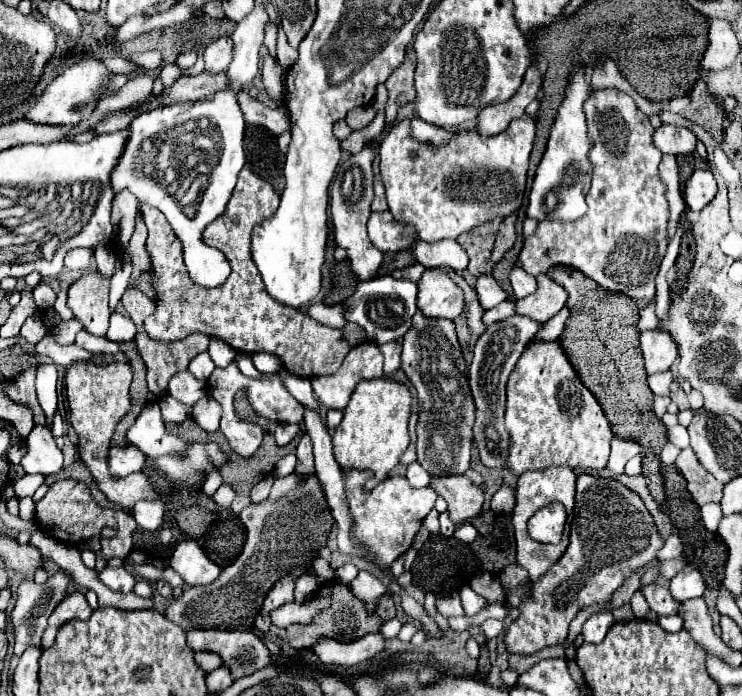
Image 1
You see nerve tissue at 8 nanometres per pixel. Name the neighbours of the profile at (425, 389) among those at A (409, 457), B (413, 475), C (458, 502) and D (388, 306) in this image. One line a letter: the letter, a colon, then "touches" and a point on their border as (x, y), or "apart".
A: touches (416, 436)
B: touches (424, 468)
C: touches (447, 475)
D: touches (411, 323)

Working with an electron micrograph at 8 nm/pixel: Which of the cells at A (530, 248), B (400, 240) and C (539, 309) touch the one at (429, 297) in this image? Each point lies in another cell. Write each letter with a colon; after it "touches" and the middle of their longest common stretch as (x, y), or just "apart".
A: apart
B: apart
C: apart

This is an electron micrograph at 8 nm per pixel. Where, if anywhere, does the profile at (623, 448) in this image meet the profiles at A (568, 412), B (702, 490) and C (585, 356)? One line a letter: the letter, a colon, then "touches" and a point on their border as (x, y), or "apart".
A: touches (610, 451)
B: apart
C: touches (631, 440)

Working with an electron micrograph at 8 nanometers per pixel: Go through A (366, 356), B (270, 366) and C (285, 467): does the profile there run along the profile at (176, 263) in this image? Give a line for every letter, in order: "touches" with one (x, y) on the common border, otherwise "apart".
A: touches (336, 370)
B: touches (271, 354)
C: apart

